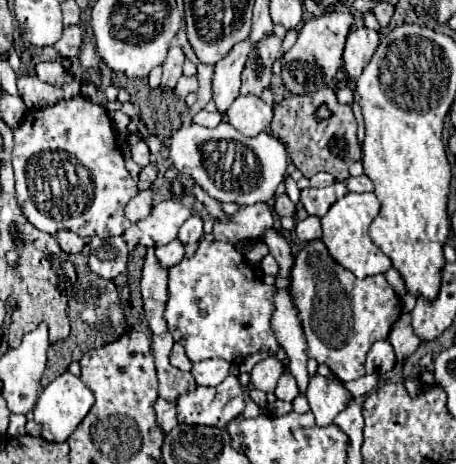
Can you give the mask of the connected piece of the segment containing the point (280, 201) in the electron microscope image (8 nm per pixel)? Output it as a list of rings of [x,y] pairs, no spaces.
[[[282,194],[282,196],[278,196],[278,198],[276,198],[274,210],[278,212],[278,216],[280,216],[280,218],[284,218],[284,216],[294,218],[294,216],[296,216],[296,204],[294,204],[286,194]]]

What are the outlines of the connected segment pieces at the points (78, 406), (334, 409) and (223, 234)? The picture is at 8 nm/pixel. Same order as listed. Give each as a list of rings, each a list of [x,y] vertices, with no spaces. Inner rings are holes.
[[[64,372],[42,390],[42,394],[36,402],[36,408],[34,408],[34,420],[42,426],[44,440],[66,442],[70,438],[70,434],[76,430],[76,426],[90,412],[92,406],[94,406],[94,394],[88,390],[88,386],[78,376]]]
[[[316,372],[314,376],[310,376],[306,398],[310,402],[310,410],[316,416],[316,424],[328,426],[342,410],[346,410],[354,396],[346,390],[346,386],[340,380],[326,378]]]
[[[266,202],[254,204],[254,206],[244,206],[240,208],[238,214],[230,216],[228,222],[216,220],[214,224],[214,236],[216,240],[230,242],[234,244],[236,240],[260,240],[262,232],[274,224],[272,210],[268,208]]]

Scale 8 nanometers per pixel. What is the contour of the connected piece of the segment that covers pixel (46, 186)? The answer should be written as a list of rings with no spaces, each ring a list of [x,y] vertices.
[[[74,96],[72,100],[64,100],[64,102],[58,102],[58,104],[54,104],[54,106],[28,112],[28,114],[24,116],[22,124],[14,130],[12,166],[14,166],[14,174],[16,174],[16,196],[18,196],[18,204],[20,204],[22,212],[24,212],[24,216],[30,220],[30,224],[36,226],[38,230],[48,232],[48,234],[56,234],[58,230],[70,230],[70,232],[78,234],[80,238],[92,238],[92,236],[98,236],[98,238],[112,238],[112,236],[122,236],[124,230],[130,226],[130,222],[124,218],[124,206],[128,204],[128,200],[130,200],[132,196],[138,194],[138,188],[136,188],[136,182],[130,178],[128,170],[124,168],[124,156],[122,156],[120,146],[118,146],[118,140],[116,140],[116,136],[114,136],[108,110],[104,110],[100,104],[94,104],[94,102],[90,102],[90,100],[82,98],[82,96]]]

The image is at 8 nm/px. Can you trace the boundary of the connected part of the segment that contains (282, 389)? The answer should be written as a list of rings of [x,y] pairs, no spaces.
[[[282,374],[280,380],[278,380],[278,386],[274,390],[276,398],[280,400],[286,400],[286,402],[292,402],[296,396],[298,396],[298,386],[296,386],[296,378],[292,378],[292,374]]]

